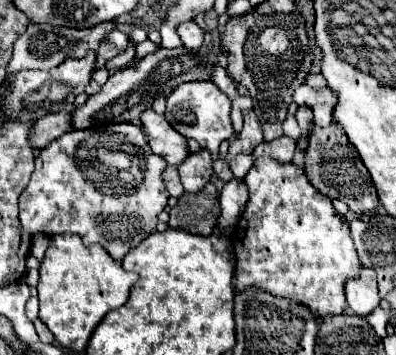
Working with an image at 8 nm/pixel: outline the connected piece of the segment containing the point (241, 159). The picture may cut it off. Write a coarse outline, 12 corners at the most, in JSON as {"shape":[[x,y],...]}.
{"shape":[[236,155],[230,169],[236,179],[244,179],[254,163],[252,155]]}

